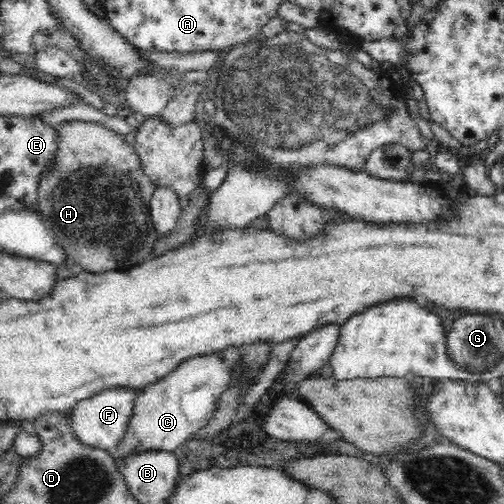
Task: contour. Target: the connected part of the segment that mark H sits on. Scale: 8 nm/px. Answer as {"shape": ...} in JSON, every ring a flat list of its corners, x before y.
{"shape":[[68,121,60,124,58,127,58,154,56,160,54,160,52,166,48,166,42,172,40,182,38,182,38,211,40,211,42,219,45,220,47,226,58,238,58,244,66,251,66,256,72,258,76,264,80,264,84,271,91,273,126,271,150,258,154,242,159,238,159,234,156,232,154,223,152,223,152,219,150,218,150,198,152,198,155,188,156,185,152,183,152,180,146,176,144,169,142,169,142,163,140,163,136,149,124,141,123,135,119,135,100,123]]}

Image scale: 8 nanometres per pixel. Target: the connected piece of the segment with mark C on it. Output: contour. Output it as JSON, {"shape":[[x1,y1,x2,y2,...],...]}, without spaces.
{"shape":[[234,346,220,351,186,360,162,380,138,390,124,440,111,451,118,469,122,460,130,458,134,452,173,452,210,422,221,394,229,387,232,371,242,363,241,348]]}

